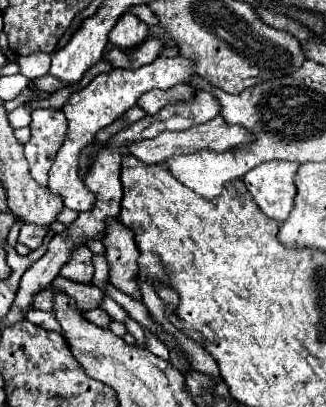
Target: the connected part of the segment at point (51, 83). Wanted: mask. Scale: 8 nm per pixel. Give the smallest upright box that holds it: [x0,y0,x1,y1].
[33,75,69,93]

